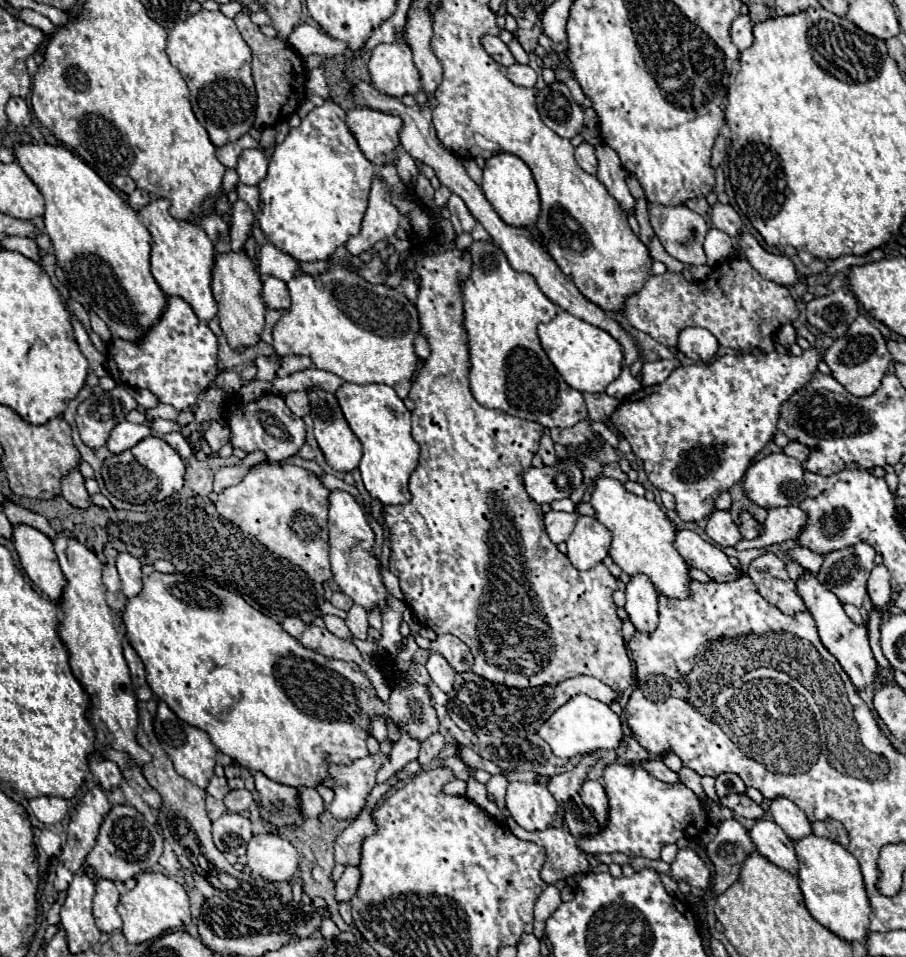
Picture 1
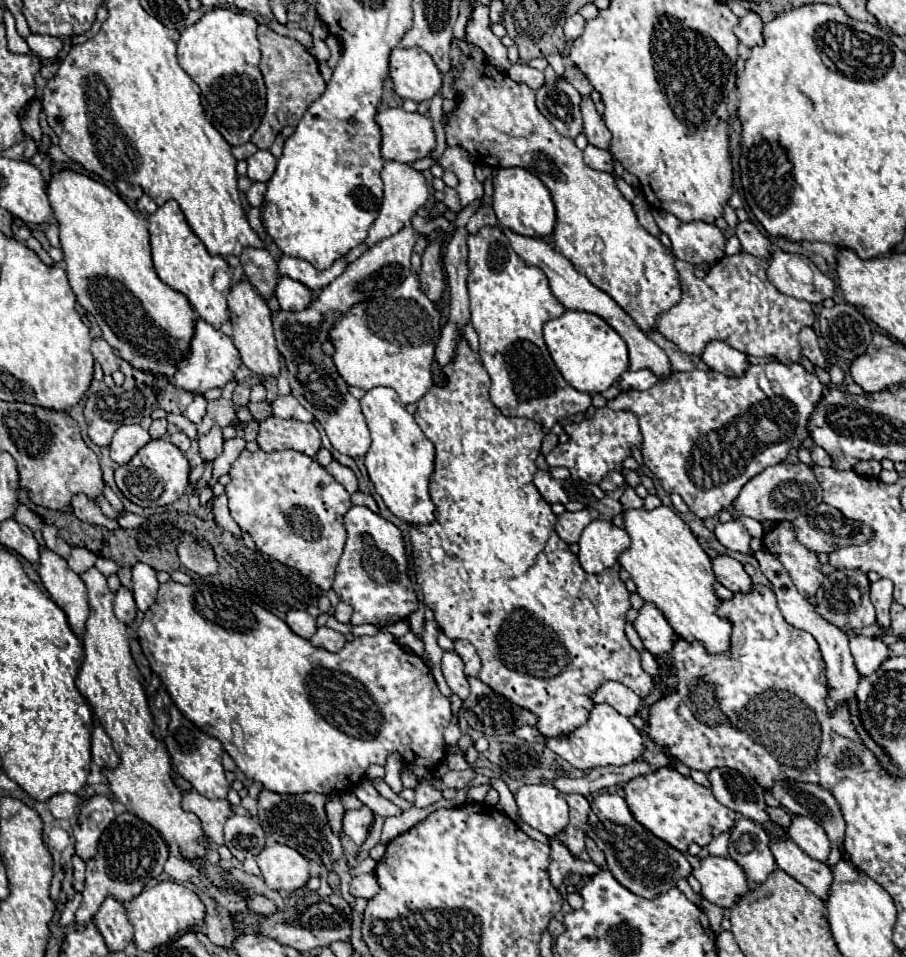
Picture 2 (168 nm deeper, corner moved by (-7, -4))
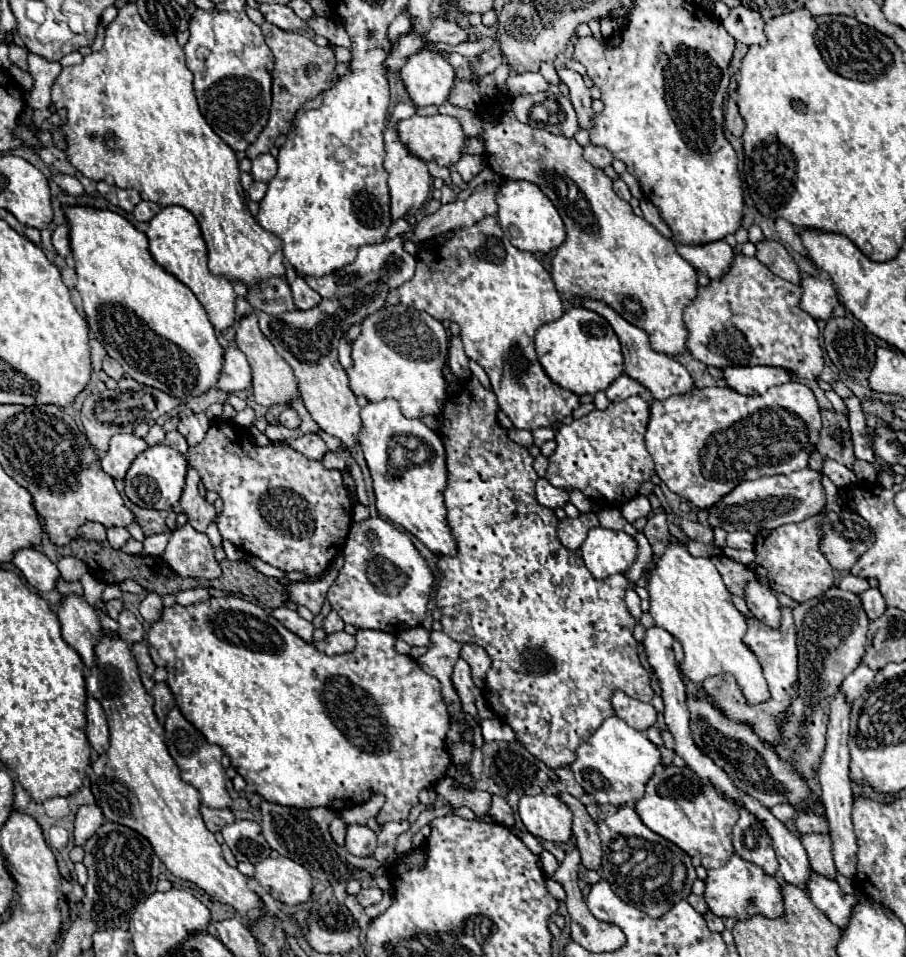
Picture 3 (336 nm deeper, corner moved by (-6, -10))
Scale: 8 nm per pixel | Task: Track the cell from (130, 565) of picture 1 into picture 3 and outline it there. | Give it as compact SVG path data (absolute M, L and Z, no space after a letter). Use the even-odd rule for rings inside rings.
M150 592L144 600L142 600L142 604L140 604L140 614L142 614L142 618L146 620L146 622L156 622L160 616L162 616L162 598L156 594L156 592Z

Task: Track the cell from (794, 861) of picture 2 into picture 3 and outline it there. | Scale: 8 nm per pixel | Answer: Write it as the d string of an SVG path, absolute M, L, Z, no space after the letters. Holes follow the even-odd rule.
M812 874L808 882L808 892L812 902L842 930L846 930L846 922L850 922L850 910L854 910L854 902L858 902L858 894L846 894L834 880Z

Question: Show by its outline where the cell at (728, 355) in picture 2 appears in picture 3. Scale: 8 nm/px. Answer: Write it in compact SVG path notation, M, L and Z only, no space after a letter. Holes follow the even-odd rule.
M738 366L724 368L724 376L730 388L740 394L764 394L768 388L782 386L792 380L790 370L782 370L780 366Z

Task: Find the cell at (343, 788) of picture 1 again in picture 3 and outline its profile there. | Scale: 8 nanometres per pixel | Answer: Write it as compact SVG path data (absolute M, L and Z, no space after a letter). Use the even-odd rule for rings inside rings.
M348 826L346 850L350 850L354 856L372 856L376 850L376 832L372 832L368 826Z

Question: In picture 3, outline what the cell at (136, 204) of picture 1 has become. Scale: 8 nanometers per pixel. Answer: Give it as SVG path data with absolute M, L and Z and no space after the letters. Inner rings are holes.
M140 202L136 208L134 208L134 218L138 220L138 222L150 222L150 218L152 216L156 216L158 212L160 212L162 208L158 206L158 204L154 204L154 202Z

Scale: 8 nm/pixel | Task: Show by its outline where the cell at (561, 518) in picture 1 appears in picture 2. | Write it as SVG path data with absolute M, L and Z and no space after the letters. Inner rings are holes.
M583 508L579 512L563 512L557 518L555 524L555 532L559 534L559 538L567 544L575 544L583 532L583 528L593 522L597 518L597 512L591 508Z

